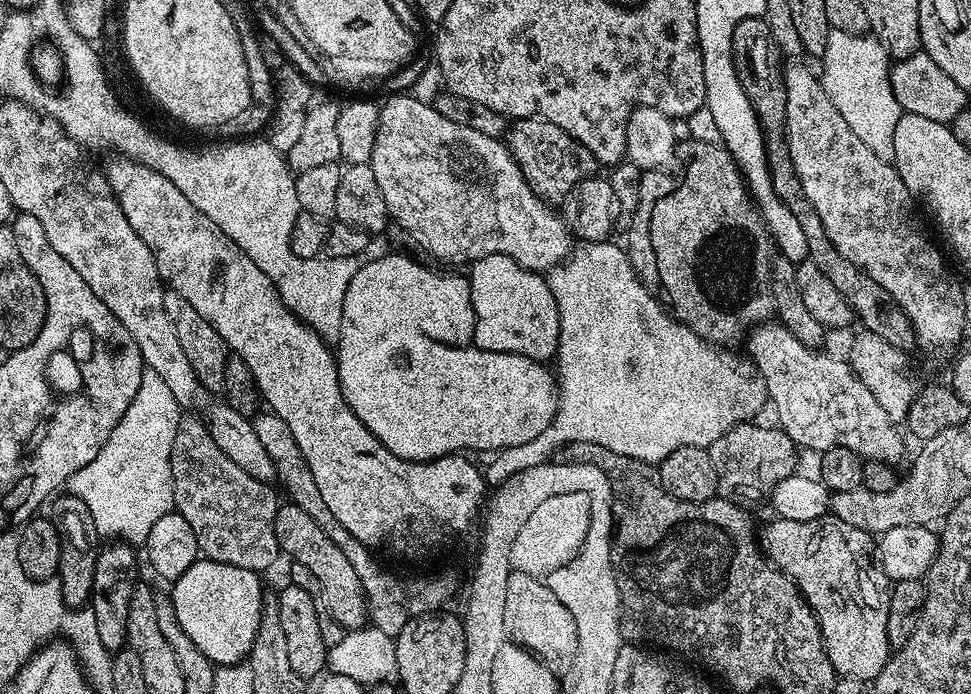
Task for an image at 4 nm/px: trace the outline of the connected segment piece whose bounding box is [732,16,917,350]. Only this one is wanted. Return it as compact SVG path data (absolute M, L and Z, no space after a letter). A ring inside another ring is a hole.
M763 16L746 18L738 22L734 30L732 39L732 61L734 70L738 74L738 82L742 84L742 90L746 90L746 98L754 106L756 116L760 119L760 129L764 132L764 145L768 155L768 169L770 170L770 182L774 186L774 194L782 198L798 218L802 230L806 233L806 242L808 243L808 260L830 282L834 282L834 290L838 290L845 298L848 305L851 306L857 321L861 320L863 327L878 334L879 338L884 338L890 346L901 350L908 350L911 344L917 343L916 332L912 329L912 324L906 318L904 311L894 303L893 300L886 299L882 286L874 282L858 266L854 266L826 238L826 230L822 230L822 220L810 206L810 202L802 194L798 178L794 174L794 166L790 162L790 150L788 143L784 141L784 123L786 122L786 90L784 89L784 73L782 71L782 53L776 47L774 34L770 34L770 26Z

